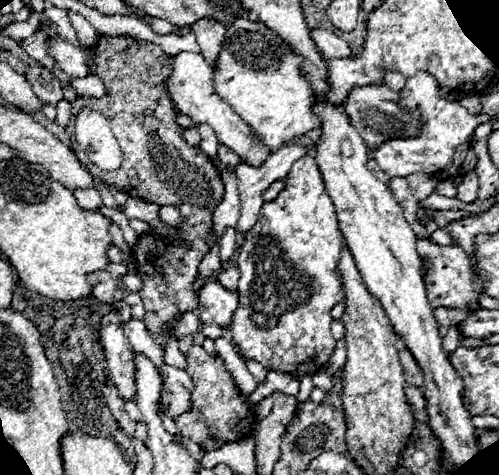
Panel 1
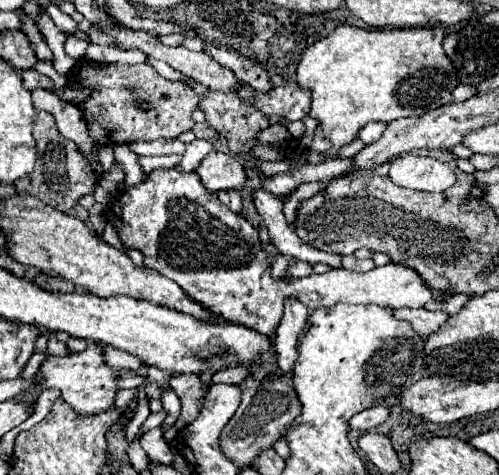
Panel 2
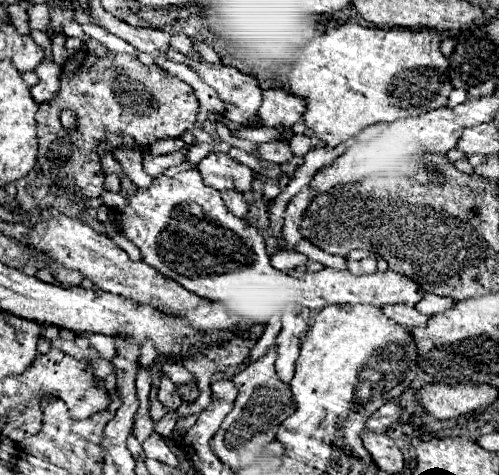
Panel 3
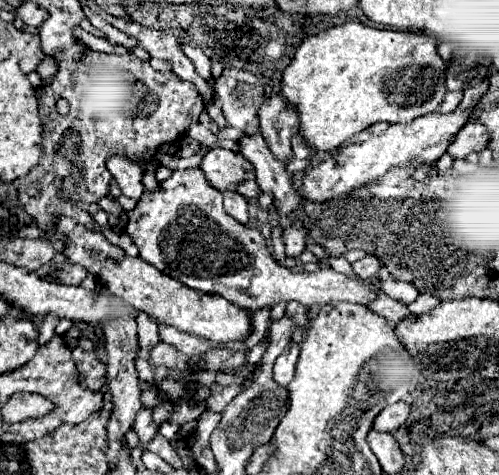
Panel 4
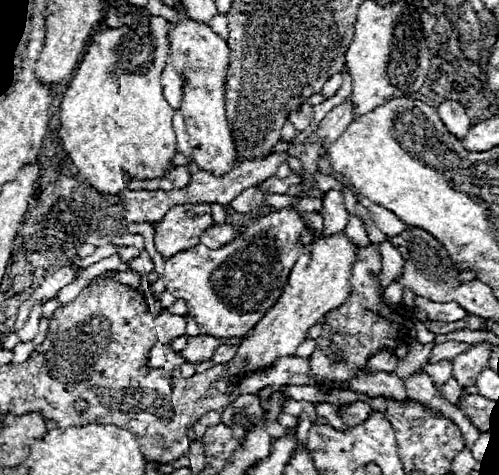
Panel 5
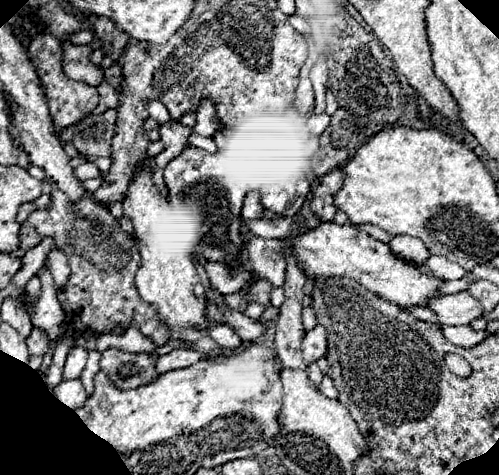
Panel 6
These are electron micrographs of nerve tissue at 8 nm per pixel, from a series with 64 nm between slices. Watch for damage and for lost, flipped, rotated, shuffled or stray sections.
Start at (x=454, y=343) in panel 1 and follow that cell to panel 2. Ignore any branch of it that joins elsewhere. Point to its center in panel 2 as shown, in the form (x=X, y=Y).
(x=54, y=347)

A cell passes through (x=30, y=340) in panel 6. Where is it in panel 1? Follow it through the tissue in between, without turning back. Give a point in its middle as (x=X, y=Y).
(x=467, y=191)

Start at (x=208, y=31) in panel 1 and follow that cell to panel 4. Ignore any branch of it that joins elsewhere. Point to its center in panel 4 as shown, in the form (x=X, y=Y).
(x=392, y=311)

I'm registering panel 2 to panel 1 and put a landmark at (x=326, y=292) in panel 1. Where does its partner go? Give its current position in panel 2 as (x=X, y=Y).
(x=160, y=266)

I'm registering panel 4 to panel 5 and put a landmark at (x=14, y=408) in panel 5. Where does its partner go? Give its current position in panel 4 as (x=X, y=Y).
(x=45, y=39)

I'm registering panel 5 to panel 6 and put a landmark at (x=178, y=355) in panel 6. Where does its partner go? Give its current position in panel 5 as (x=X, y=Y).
(x=386, y=226)

